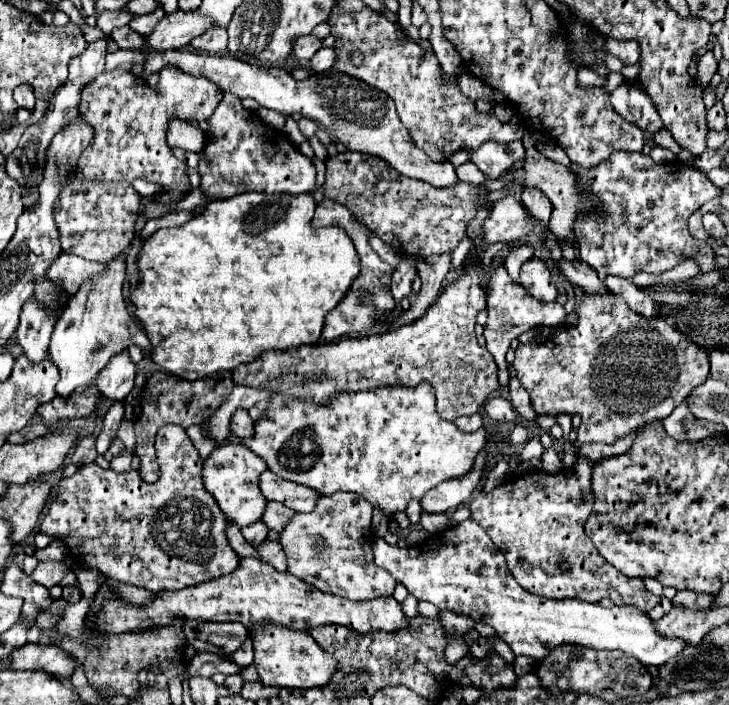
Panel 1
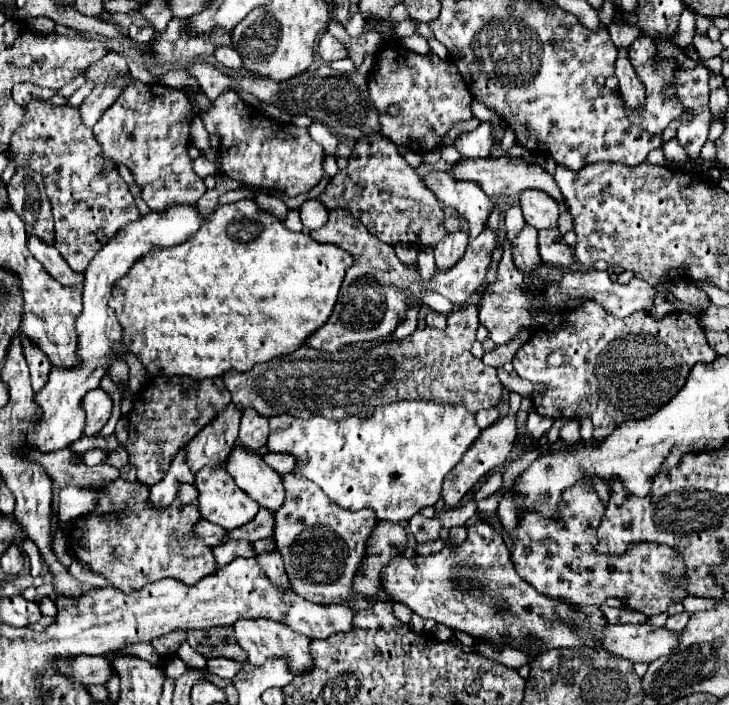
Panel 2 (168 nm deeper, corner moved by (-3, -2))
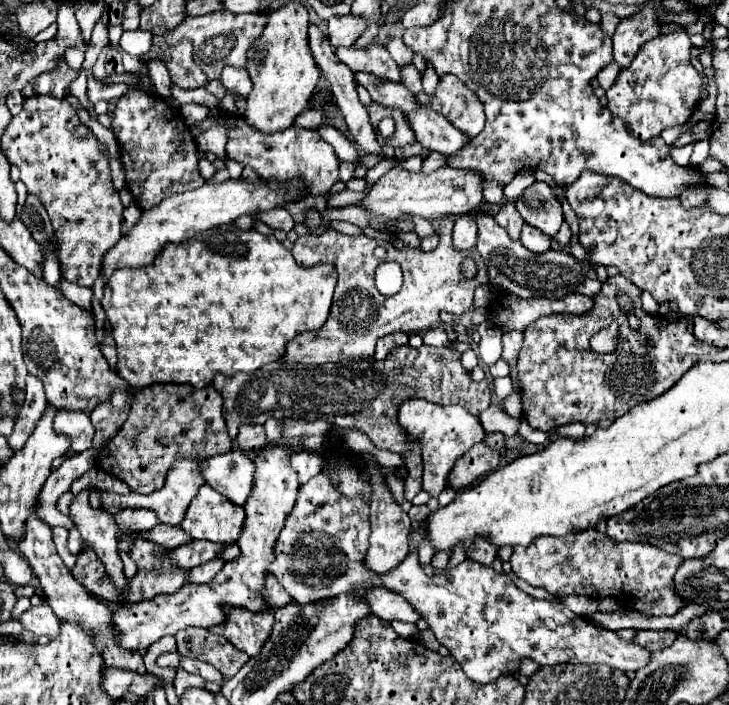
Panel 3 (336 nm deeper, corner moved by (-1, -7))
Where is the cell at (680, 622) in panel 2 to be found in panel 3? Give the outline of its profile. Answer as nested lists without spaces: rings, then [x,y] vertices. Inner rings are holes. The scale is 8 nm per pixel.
[[[642,630],[642,632],[638,632],[634,642],[638,642],[640,646],[656,652],[656,650],[670,646],[676,640],[676,636],[678,634],[674,630]]]

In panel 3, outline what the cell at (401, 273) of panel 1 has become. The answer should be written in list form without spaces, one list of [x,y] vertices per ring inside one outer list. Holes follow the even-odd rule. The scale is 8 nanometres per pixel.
[[[398,332],[398,336],[384,336],[384,338],[380,338],[380,342],[376,346],[376,358],[384,360],[394,348],[404,346],[404,344],[408,344],[408,334],[404,334],[404,332]]]

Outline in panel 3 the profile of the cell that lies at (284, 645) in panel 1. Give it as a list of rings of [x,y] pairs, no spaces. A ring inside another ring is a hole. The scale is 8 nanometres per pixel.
[[[228,608],[228,620],[214,628],[216,634],[224,634],[228,642],[232,642],[236,648],[246,652],[248,656],[256,656],[260,652],[260,646],[268,640],[268,634],[272,634],[272,612],[250,612],[240,608]]]

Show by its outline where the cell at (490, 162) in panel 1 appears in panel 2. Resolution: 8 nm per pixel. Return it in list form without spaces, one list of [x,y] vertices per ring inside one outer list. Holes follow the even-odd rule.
[[[480,123],[474,131],[462,133],[454,139],[454,147],[460,151],[464,159],[478,159],[478,157],[490,157],[492,145],[500,147],[492,141],[492,125]]]

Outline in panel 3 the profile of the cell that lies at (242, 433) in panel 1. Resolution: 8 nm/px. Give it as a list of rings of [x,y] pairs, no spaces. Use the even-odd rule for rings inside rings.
[[[244,424],[238,430],[238,446],[244,452],[260,452],[266,448],[266,436],[264,436],[264,426],[250,426]]]

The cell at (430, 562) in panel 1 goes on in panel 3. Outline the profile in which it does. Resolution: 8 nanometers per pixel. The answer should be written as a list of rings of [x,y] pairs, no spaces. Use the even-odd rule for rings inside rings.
[[[372,588],[368,592],[368,602],[370,602],[372,614],[378,616],[380,620],[386,620],[386,622],[392,622],[392,620],[418,622],[420,620],[420,614],[412,610],[412,604],[404,602],[400,594],[392,594],[392,590]]]

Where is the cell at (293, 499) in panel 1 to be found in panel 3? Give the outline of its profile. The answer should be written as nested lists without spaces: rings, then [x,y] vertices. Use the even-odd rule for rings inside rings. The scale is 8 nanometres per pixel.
[[[240,450],[218,454],[200,462],[200,474],[220,494],[244,506],[254,486],[254,462]]]

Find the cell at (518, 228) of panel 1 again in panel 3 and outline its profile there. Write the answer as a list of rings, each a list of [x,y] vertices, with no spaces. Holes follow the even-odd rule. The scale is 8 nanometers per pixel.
[[[442,220],[438,230],[440,230],[440,244],[436,246],[436,250],[424,254],[418,248],[402,248],[396,250],[392,246],[392,242],[386,240],[376,240],[376,238],[366,238],[366,234],[360,236],[348,236],[342,234],[334,228],[324,230],[320,236],[308,234],[308,236],[300,236],[294,242],[292,248],[292,256],[296,258],[298,264],[302,266],[314,266],[318,262],[332,262],[338,270],[338,284],[336,284],[336,292],[334,292],[334,302],[332,302],[332,312],[328,316],[328,320],[324,322],[324,326],[318,332],[304,332],[298,334],[292,342],[288,342],[286,346],[286,354],[284,360],[288,362],[302,362],[302,364],[326,364],[326,362],[344,362],[344,360],[360,360],[360,358],[372,358],[374,356],[374,348],[378,338],[392,334],[392,332],[408,332],[408,334],[418,334],[422,330],[428,330],[432,326],[438,324],[438,314],[440,310],[448,310],[456,316],[468,312],[472,308],[472,300],[474,300],[474,288],[480,284],[488,282],[488,270],[484,264],[484,258],[480,258],[478,250],[468,250],[468,252],[460,252],[452,248],[450,242],[450,228],[452,222],[450,220]],[[464,260],[472,260],[478,268],[474,278],[464,276],[462,272],[462,262]],[[380,262],[398,262],[402,266],[404,272],[404,288],[400,290],[400,294],[394,296],[382,296],[376,290],[374,284],[374,270],[378,268]]]

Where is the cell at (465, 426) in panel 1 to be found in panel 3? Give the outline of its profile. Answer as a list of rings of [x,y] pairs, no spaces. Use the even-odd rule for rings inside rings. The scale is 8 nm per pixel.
[[[492,404],[490,408],[486,408],[478,418],[488,434],[490,432],[504,432],[504,436],[512,436],[518,432],[518,424],[520,424],[518,418],[508,416],[502,410],[502,406],[498,406],[498,404]]]

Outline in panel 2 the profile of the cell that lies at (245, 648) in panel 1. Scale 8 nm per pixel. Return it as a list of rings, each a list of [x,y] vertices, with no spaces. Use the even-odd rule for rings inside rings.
[[[212,657],[212,659],[206,659],[206,669],[210,669],[210,673],[220,675],[224,679],[232,679],[234,673],[238,673],[238,669],[242,669],[242,665],[236,661],[224,659],[224,657]]]

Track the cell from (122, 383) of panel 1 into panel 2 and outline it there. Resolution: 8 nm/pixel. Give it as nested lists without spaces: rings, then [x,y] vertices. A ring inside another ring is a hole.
[[[92,389],[90,393],[86,393],[86,397],[82,399],[82,409],[86,413],[86,425],[84,425],[84,435],[92,437],[96,435],[106,421],[110,419],[112,413],[112,399],[108,393],[104,393],[102,389]]]

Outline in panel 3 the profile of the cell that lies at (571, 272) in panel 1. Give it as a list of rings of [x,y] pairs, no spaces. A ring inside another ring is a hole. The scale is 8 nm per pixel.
[[[524,224],[524,228],[522,228],[522,240],[520,240],[520,242],[522,242],[530,252],[534,252],[534,254],[544,254],[544,252],[550,250],[552,236],[548,236],[548,234],[544,234],[544,232],[540,232],[540,230]]]

